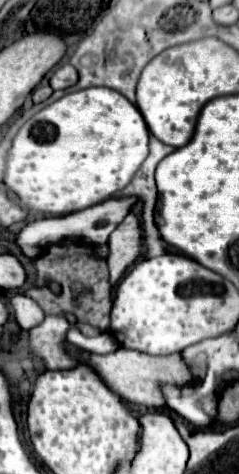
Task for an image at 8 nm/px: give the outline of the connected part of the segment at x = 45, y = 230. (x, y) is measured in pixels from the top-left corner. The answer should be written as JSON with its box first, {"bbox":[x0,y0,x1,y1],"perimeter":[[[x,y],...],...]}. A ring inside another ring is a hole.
{"bbox":[16,197,134,247],"perimeter":[[[126,197],[126,199],[110,199],[110,201],[104,201],[102,205],[94,205],[90,209],[84,209],[84,211],[78,211],[78,213],[70,213],[70,215],[64,215],[64,217],[44,217],[44,219],[36,219],[28,225],[22,227],[22,231],[18,233],[16,237],[16,245],[22,247],[22,245],[36,245],[36,247],[46,247],[46,245],[52,245],[64,237],[78,237],[78,239],[84,239],[92,245],[104,245],[110,237],[110,233],[120,225],[120,221],[128,215],[130,207],[134,205],[134,197]]]}

